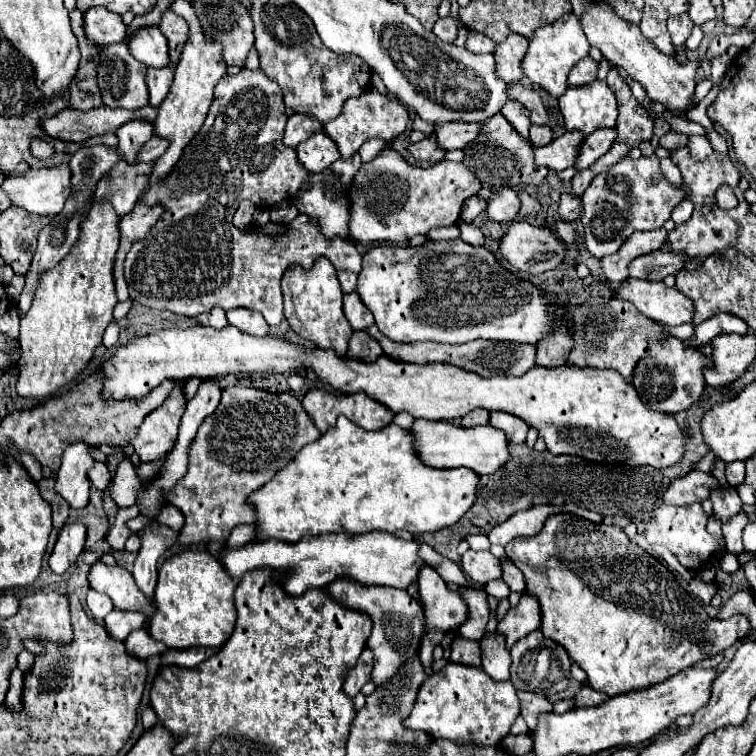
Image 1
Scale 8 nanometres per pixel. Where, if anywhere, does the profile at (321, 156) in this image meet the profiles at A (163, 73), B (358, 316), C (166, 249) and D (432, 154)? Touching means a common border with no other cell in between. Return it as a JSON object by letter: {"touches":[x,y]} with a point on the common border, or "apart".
{"A":"apart","B":"apart","C":{"touches":[299,162]},"D":"apart"}

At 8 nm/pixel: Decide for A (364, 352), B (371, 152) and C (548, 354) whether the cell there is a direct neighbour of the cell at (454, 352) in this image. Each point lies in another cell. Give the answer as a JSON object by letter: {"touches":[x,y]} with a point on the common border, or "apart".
{"A":{"touches":[376,340]},"B":"apart","C":{"touches":[535,354]}}

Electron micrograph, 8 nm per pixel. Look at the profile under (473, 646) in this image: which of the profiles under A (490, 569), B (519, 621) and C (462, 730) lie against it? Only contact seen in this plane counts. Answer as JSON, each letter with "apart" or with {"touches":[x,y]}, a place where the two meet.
{"A":"apart","B":"apart","C":{"touches":[464,665]}}

